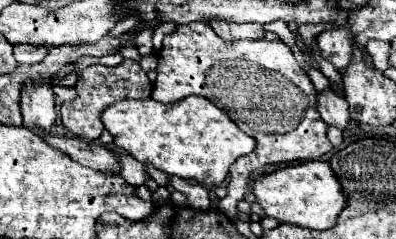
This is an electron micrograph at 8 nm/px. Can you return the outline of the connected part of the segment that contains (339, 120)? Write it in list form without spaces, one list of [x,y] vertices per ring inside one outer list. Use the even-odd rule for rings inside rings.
[[[331,89],[317,93],[317,111],[327,125],[337,125],[339,129],[347,129],[349,105],[343,97],[335,95]]]

